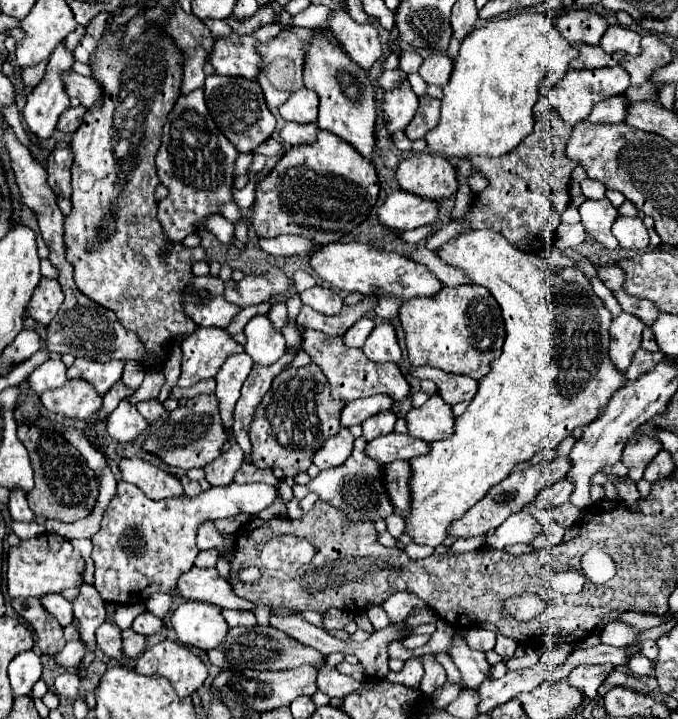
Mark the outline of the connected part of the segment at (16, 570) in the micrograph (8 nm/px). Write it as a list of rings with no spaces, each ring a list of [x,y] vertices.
[[[43,533],[39,537],[21,541],[19,547],[11,547],[7,555],[7,591],[11,599],[15,597],[45,597],[49,593],[61,593],[69,587],[83,585],[85,559],[83,555],[65,539],[55,533]]]

